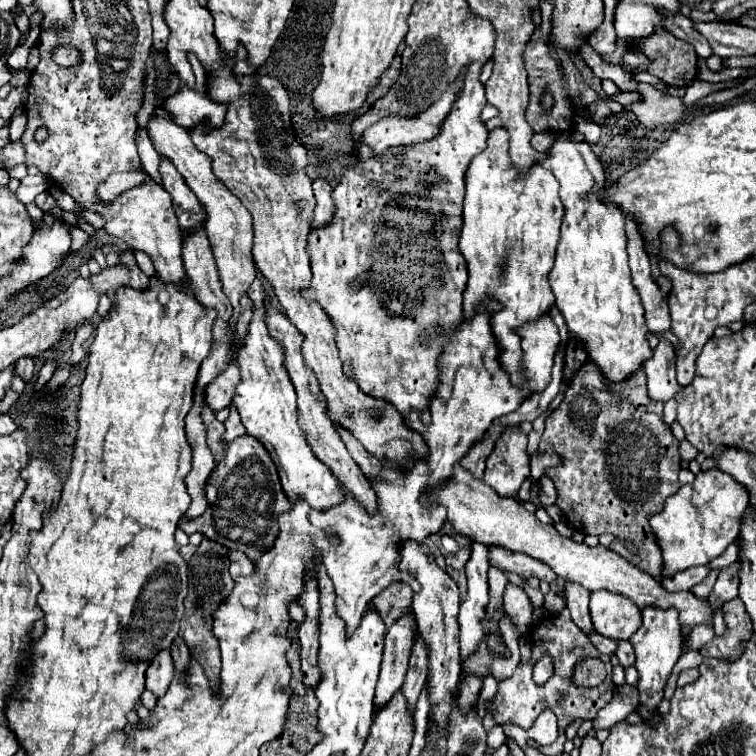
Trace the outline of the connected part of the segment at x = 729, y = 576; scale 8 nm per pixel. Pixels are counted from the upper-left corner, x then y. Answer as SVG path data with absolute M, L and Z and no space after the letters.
M738 564L724 568L714 584L712 594L708 596L712 608L720 608L726 600L732 600L738 596Z

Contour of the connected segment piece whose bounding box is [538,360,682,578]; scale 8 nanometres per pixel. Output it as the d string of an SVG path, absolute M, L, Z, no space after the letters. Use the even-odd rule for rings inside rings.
M586 362L582 370L578 370L570 386L564 394L562 404L546 418L546 430L542 434L538 450L542 452L556 452L564 458L564 464L552 470L546 470L546 476L554 480L558 490L556 504L562 508L566 522L584 534L614 534L614 542L610 550L618 552L630 564L642 568L642 572L658 578L662 572L662 554L656 544L656 536L648 524L652 514L658 514L664 508L668 496L680 490L678 472L680 472L680 454L678 454L678 440L674 438L668 424L662 418L662 402L650 400L646 392L646 374L644 368L638 368L634 376L622 380L622 384L606 384L602 372L594 362ZM632 544L636 552L630 552L626 546Z

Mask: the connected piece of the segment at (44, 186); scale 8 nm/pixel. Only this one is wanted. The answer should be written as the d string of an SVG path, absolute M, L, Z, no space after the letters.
M44 174L26 176L26 178L22 180L22 184L20 184L20 188L16 190L16 194L20 196L20 200L22 200L24 204L28 204L28 202L34 202L34 198L36 198L40 192L48 190L48 186L50 186L50 178L44 176Z

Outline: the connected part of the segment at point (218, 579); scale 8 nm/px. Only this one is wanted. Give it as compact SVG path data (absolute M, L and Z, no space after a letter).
M208 536L202 538L200 546L196 548L194 556L188 562L188 596L184 600L184 608L186 614L180 622L180 636L186 640L190 652L194 654L194 658L202 664L210 688L218 688L220 684L220 648L218 648L218 638L214 638L212 634L212 614L216 612L216 608L226 600L226 596L230 596L232 588L234 588L234 580L230 578L230 560L226 560L228 556L228 548L224 544L218 544L216 540L210 540Z

